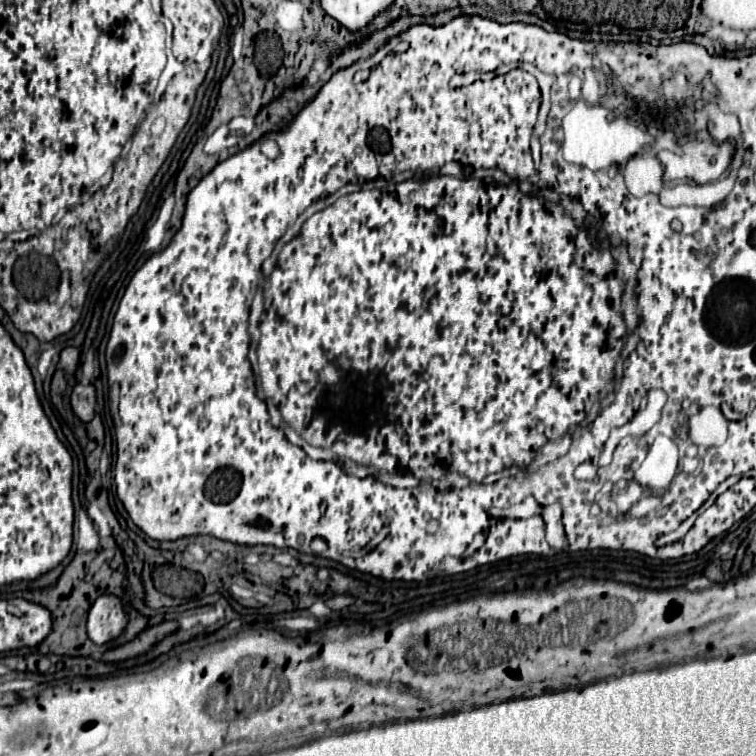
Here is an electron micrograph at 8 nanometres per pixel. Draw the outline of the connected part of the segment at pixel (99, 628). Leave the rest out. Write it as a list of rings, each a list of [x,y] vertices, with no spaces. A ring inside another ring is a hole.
[[[107,594],[95,600],[95,608],[91,608],[91,616],[87,618],[87,635],[99,646],[109,644],[125,632],[127,624],[129,614],[125,612],[121,600]]]

